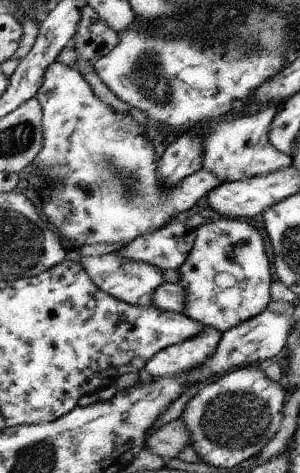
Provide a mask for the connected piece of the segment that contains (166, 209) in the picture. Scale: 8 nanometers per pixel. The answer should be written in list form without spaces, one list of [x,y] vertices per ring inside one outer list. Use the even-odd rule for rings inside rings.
[[[51,63],[45,73],[43,73],[43,79],[41,79],[41,86],[39,90],[35,93],[34,96],[37,101],[39,101],[39,106],[41,107],[41,150],[39,154],[33,161],[31,161],[28,166],[28,170],[33,171],[37,177],[41,175],[43,179],[47,179],[47,187],[43,191],[43,197],[40,197],[41,200],[41,211],[45,215],[48,223],[53,225],[61,237],[73,241],[75,246],[83,246],[85,244],[99,244],[99,243],[117,243],[117,245],[126,245],[128,242],[133,241],[137,235],[145,235],[145,233],[151,233],[151,231],[157,231],[159,227],[164,227],[169,220],[174,221],[172,218],[177,213],[183,213],[189,210],[194,203],[203,196],[206,196],[206,193],[212,191],[220,185],[219,177],[215,177],[213,173],[210,173],[208,170],[200,169],[197,170],[189,177],[181,179],[177,185],[173,187],[161,187],[159,185],[159,179],[157,179],[157,163],[160,157],[155,155],[153,147],[147,138],[143,137],[142,130],[139,128],[139,125],[132,119],[127,113],[115,113],[113,109],[107,109],[107,105],[103,105],[103,101],[99,101],[93,93],[91,93],[91,87],[87,85],[87,81],[77,73],[75,68],[67,67],[61,63]]]

